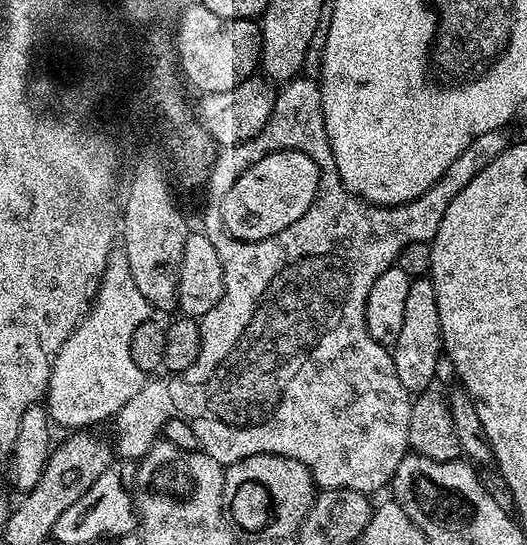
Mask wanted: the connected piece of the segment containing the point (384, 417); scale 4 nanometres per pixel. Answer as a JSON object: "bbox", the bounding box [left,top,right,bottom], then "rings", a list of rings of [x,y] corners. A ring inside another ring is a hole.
{"bbox":[113,75,509,495],"rings":[[[302,75],[292,77],[276,92],[269,123],[265,123],[263,130],[253,139],[243,141],[240,145],[220,148],[216,152],[215,162],[211,165],[211,173],[205,182],[208,205],[207,214],[203,217],[204,226],[202,225],[202,228],[220,257],[223,268],[224,293],[216,306],[199,321],[201,355],[197,355],[197,363],[193,363],[193,367],[189,367],[185,371],[162,375],[163,377],[156,376],[151,379],[156,379],[156,381],[148,380],[144,384],[143,390],[137,395],[133,395],[133,399],[129,399],[129,403],[125,403],[125,407],[121,407],[121,411],[115,414],[113,418],[113,426],[115,425],[114,452],[118,456],[120,453],[123,457],[142,459],[162,434],[163,424],[176,417],[185,423],[189,423],[189,427],[193,427],[193,435],[197,435],[199,440],[199,449],[213,459],[217,459],[217,463],[224,467],[237,463],[246,457],[272,453],[289,459],[297,459],[297,463],[305,463],[305,467],[309,467],[311,478],[315,480],[316,486],[320,490],[348,489],[368,495],[375,495],[378,489],[386,490],[397,471],[397,463],[401,463],[403,456],[409,452],[407,440],[409,439],[409,415],[411,414],[413,397],[407,392],[407,388],[403,386],[401,379],[397,379],[397,367],[393,367],[391,349],[386,345],[377,343],[377,339],[373,339],[369,335],[369,327],[365,323],[365,307],[369,299],[369,291],[373,291],[373,283],[377,283],[377,279],[382,273],[393,268],[399,260],[399,253],[405,251],[405,247],[409,247],[409,243],[430,243],[434,241],[437,235],[437,227],[441,227],[441,219],[445,219],[445,210],[449,207],[449,203],[453,203],[453,199],[457,199],[457,195],[461,195],[461,191],[465,191],[465,187],[469,187],[469,183],[473,183],[473,179],[477,179],[477,175],[481,175],[481,171],[485,171],[485,167],[489,167],[489,163],[493,163],[493,159],[497,159],[497,155],[501,155],[507,149],[509,138],[505,134],[503,129],[494,129],[493,131],[485,131],[485,135],[480,135],[478,139],[473,139],[473,143],[469,143],[469,147],[465,147],[465,151],[461,151],[461,155],[457,155],[457,159],[453,159],[449,171],[445,171],[445,175],[441,175],[441,179],[437,179],[437,183],[433,183],[433,187],[429,187],[429,191],[425,191],[417,199],[406,201],[404,205],[372,205],[370,201],[362,201],[361,198],[349,192],[343,185],[343,180],[339,177],[338,171],[335,170],[333,151],[325,131],[323,100],[321,99],[318,80]],[[282,149],[296,149],[304,152],[305,155],[309,155],[309,158],[313,159],[313,162],[317,163],[317,167],[320,169],[320,187],[316,198],[313,199],[312,206],[309,207],[305,215],[301,216],[301,219],[298,219],[292,226],[285,227],[279,234],[273,234],[273,236],[260,241],[238,241],[223,228],[220,213],[222,200],[225,199],[226,192],[233,187],[234,181],[248,167],[257,163],[263,156],[267,156],[271,152],[279,152]]]}

